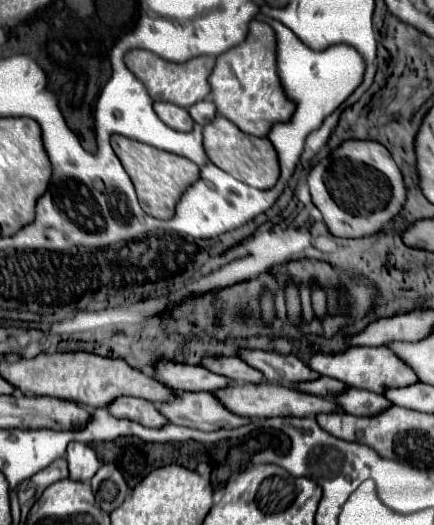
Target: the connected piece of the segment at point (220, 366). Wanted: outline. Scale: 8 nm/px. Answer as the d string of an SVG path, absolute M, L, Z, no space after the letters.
M207 358L203 366L215 374L231 378L233 382L251 382L251 384L263 382L263 374L245 364L241 358Z

